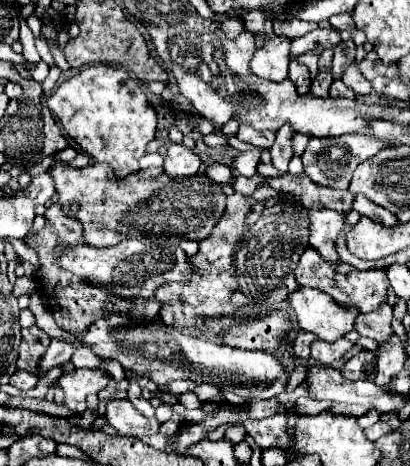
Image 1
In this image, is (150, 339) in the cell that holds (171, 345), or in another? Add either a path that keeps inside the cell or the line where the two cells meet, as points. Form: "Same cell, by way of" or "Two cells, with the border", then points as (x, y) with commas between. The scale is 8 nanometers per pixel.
Same cell, by way of (169, 337)

